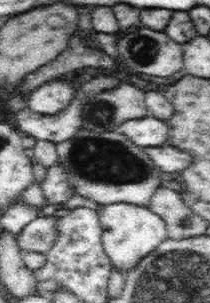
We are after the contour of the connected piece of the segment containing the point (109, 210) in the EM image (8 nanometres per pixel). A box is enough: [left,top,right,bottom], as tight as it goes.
[99,202,168,272]

